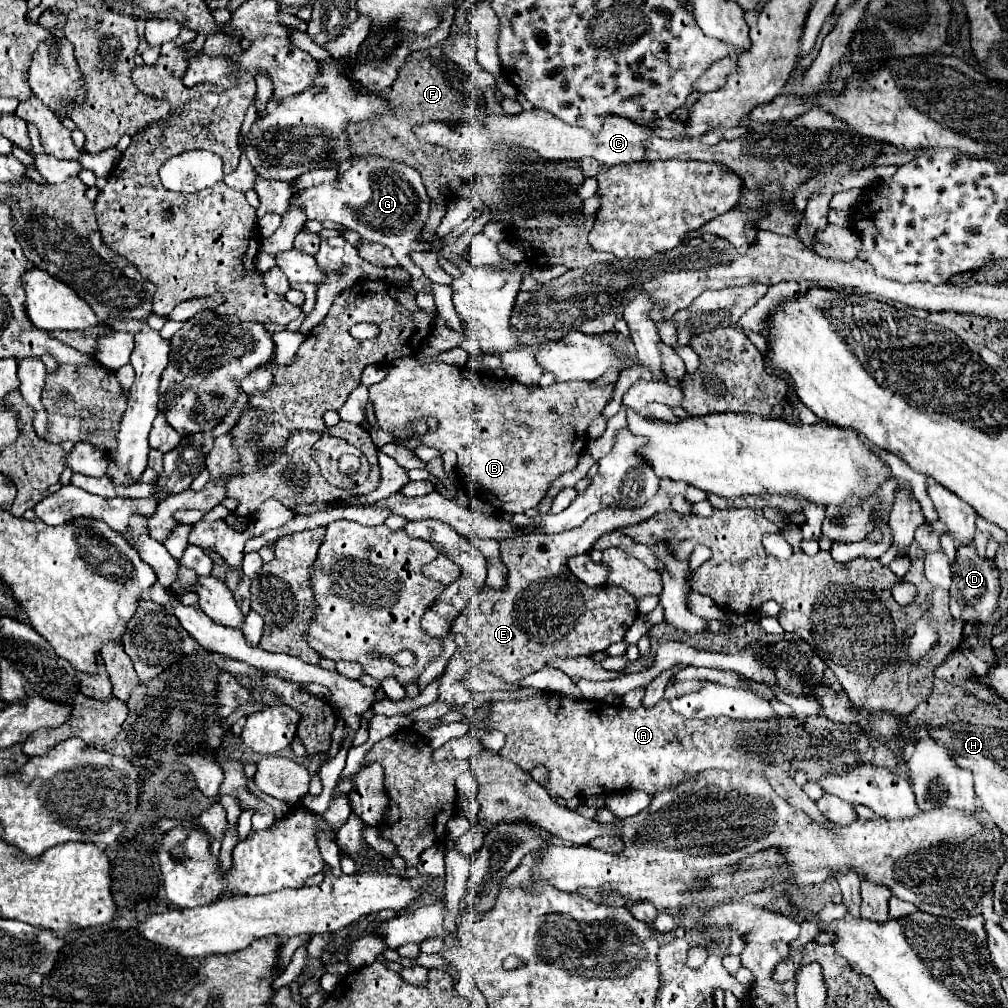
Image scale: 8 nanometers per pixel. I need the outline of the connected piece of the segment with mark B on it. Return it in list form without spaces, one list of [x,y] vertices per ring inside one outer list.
[[[412,356],[398,358],[394,364],[388,366],[388,376],[378,384],[370,386],[370,400],[376,408],[376,422],[382,430],[404,436],[406,422],[414,424],[416,418],[436,418],[438,430],[426,432],[420,440],[430,448],[436,450],[452,450],[458,456],[458,468],[466,476],[466,488],[484,492],[488,502],[498,512],[526,512],[536,508],[540,500],[548,494],[544,486],[550,490],[552,482],[568,472],[574,470],[578,464],[580,454],[587,445],[587,429],[596,416],[602,414],[604,406],[614,396],[614,384],[598,386],[596,382],[562,382],[552,386],[524,386],[516,380],[478,380],[478,378],[464,378],[458,366],[444,364],[444,362],[430,362],[420,366]]]

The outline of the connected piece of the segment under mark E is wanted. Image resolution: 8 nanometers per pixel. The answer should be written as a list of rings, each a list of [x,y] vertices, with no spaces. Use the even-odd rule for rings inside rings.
[[[662,480],[658,494],[642,508],[604,508],[570,532],[554,536],[528,534],[518,540],[502,540],[500,560],[508,570],[506,586],[502,590],[478,590],[468,606],[454,618],[450,634],[456,642],[456,652],[448,660],[440,678],[438,700],[452,706],[466,704],[470,692],[462,686],[462,674],[470,668],[482,668],[506,682],[520,682],[528,674],[542,670],[552,656],[590,656],[620,642],[636,620],[636,598],[624,588],[612,584],[596,588],[574,586],[578,580],[568,570],[566,560],[574,552],[590,550],[594,540],[602,534],[614,532],[620,526],[638,524],[640,520],[654,516],[658,510],[670,508],[690,514],[692,504],[684,498],[686,488],[688,486],[682,482]]]

